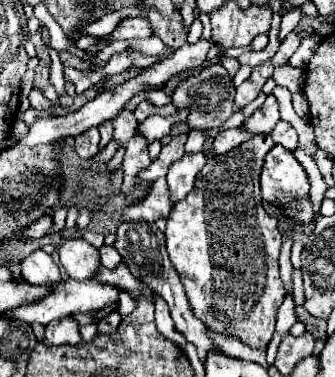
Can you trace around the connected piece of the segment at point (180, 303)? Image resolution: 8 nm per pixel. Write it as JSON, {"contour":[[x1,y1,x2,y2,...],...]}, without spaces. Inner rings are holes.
{"contour":[[137,221,137,223,131,223,129,227,125,225,125,231,117,231,117,241,115,241,115,247,117,251,121,253,123,261,129,265,131,273,135,277,139,277,145,285,149,285,153,291,157,291,169,305,171,309,171,317,173,317,173,323,175,327,187,337,187,341,195,343,197,345,197,353,201,357,201,361,205,361,205,353,209,349,219,349,211,343,209,335,207,335,207,327,203,327,203,321,199,321,193,311,191,311,191,305,187,303,187,295,183,291,183,285,179,281,179,275,167,255,167,249,165,249,165,235,155,227,155,223,151,221]]}

